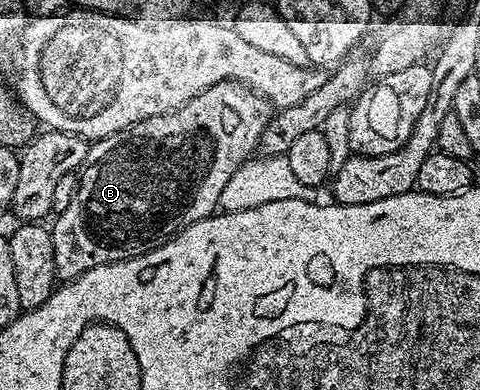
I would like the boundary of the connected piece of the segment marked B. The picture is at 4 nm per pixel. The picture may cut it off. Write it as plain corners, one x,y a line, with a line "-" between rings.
223,81
202,91
202,95
194,95
194,99
182,107
142,119
142,123
134,123
109,137
93,140
84,166
79,170
76,194
70,199
70,207
55,214
56,222
50,225
57,278
67,283
94,267
146,255
186,227
213,216
226,183
259,146
264,116
269,109
268,102
253,89
237,81

